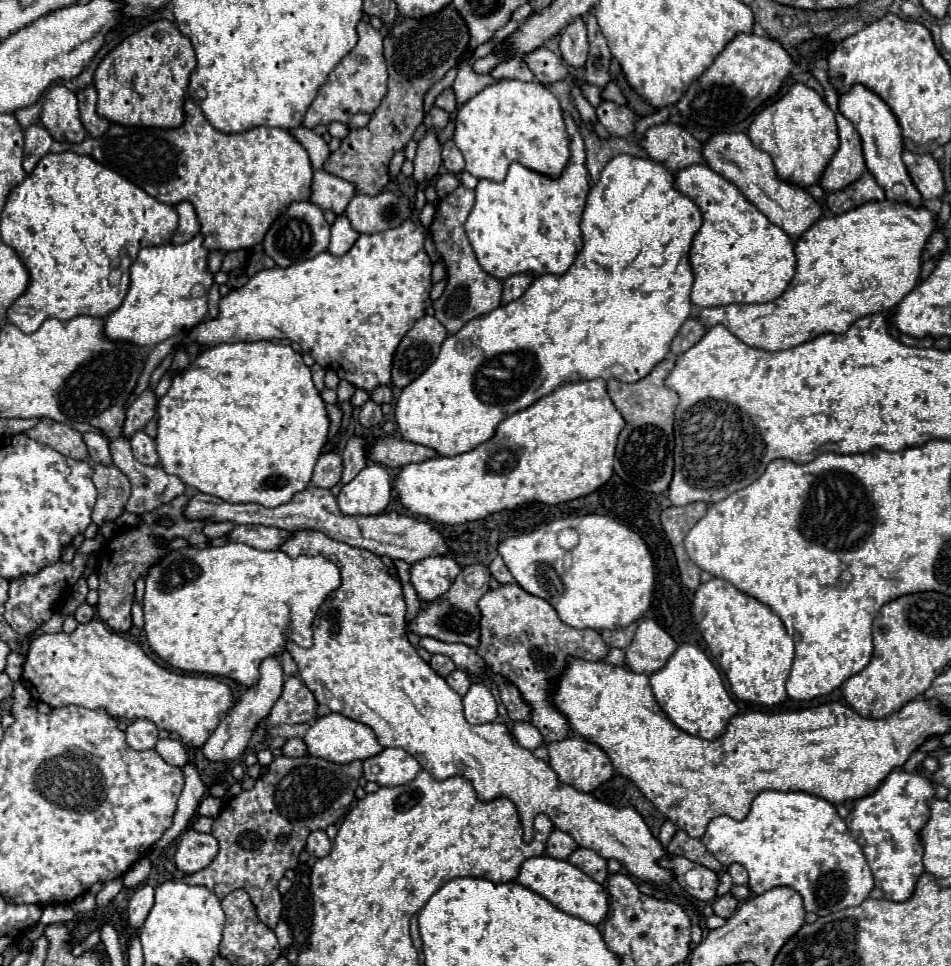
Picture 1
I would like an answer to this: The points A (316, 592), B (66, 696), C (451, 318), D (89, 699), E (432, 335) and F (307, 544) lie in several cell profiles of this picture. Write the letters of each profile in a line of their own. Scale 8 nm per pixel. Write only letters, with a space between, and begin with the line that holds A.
A
B D
C
E
F

